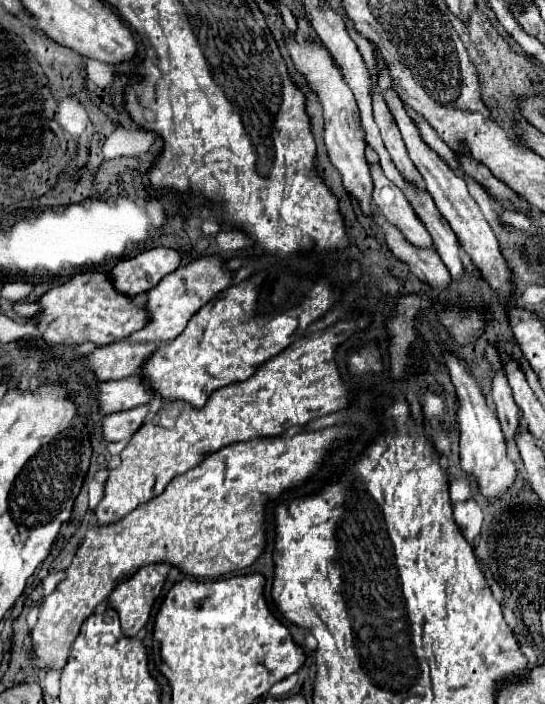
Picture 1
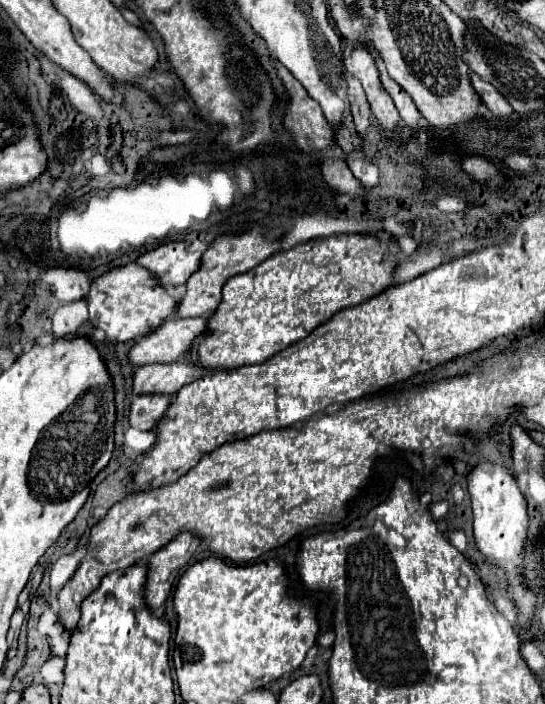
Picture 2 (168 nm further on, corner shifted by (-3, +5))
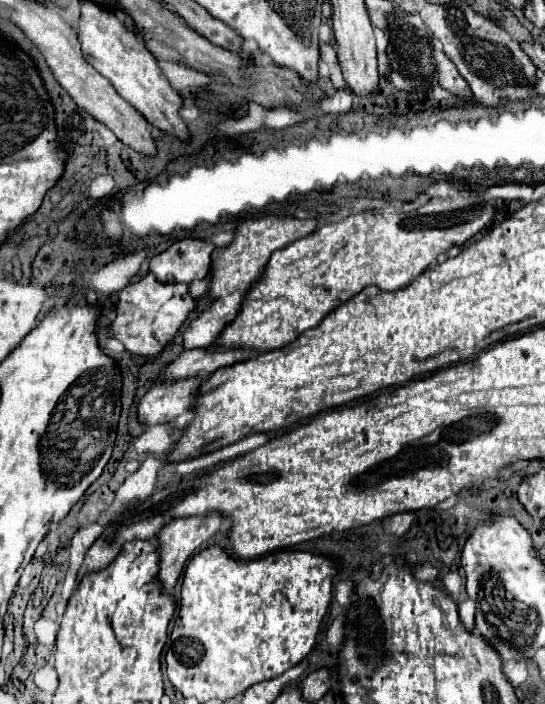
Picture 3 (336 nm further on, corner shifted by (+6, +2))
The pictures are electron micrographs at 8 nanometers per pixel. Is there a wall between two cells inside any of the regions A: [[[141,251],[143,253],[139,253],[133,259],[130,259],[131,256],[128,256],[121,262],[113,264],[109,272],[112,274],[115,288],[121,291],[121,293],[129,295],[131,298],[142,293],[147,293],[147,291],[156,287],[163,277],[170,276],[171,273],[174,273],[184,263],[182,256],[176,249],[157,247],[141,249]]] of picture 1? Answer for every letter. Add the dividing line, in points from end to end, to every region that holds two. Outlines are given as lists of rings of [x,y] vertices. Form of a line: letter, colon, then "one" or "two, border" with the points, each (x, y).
A: one

